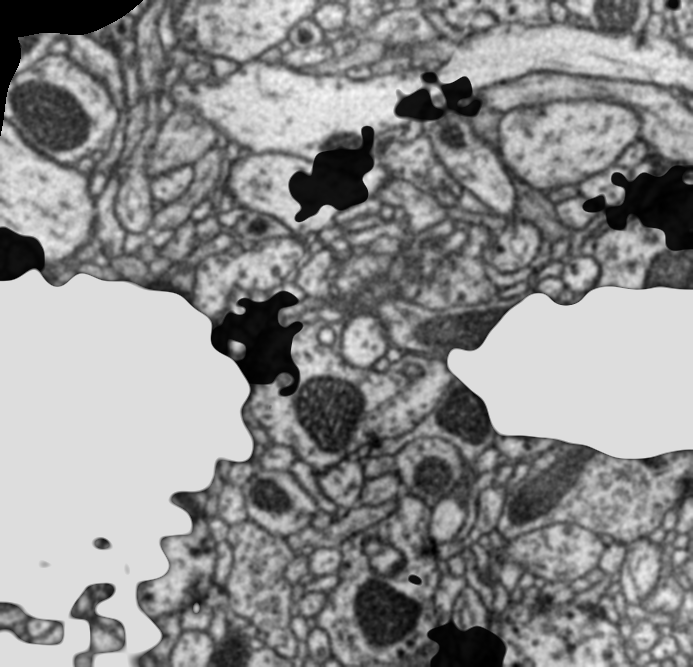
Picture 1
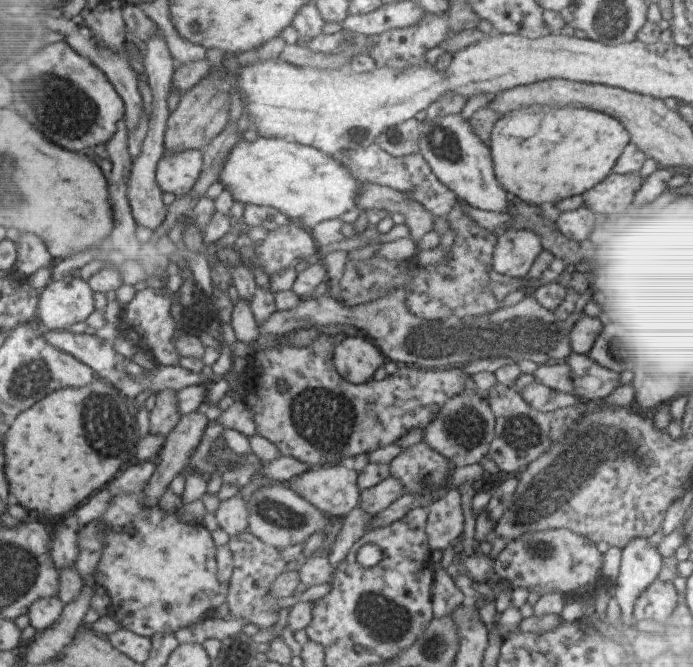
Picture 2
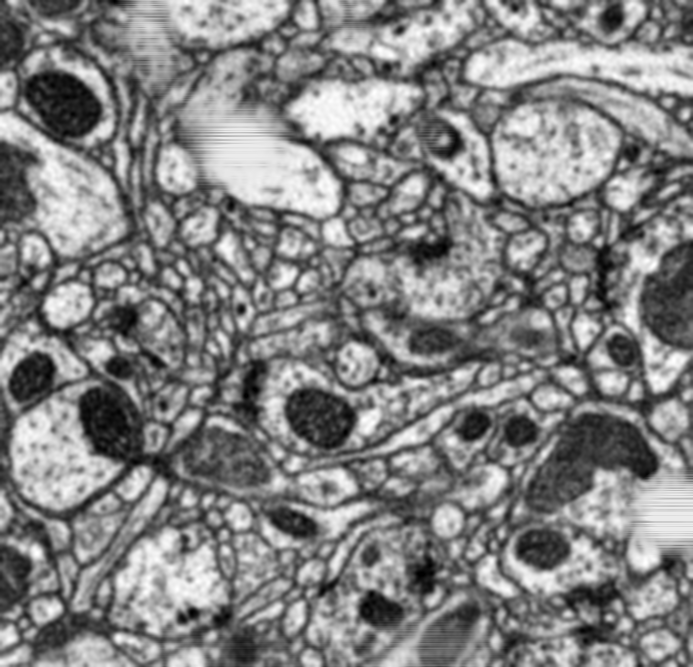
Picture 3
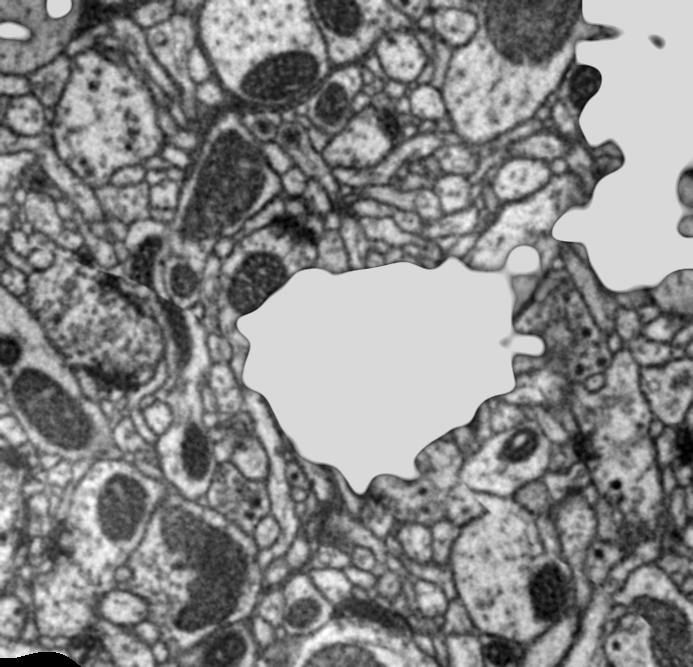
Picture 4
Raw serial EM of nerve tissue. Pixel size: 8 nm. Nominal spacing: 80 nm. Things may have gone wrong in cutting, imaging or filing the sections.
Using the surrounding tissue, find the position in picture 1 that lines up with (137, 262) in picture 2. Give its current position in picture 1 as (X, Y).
(131, 271)

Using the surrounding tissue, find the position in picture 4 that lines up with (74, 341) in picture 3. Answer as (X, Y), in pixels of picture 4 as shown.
(365, 54)

